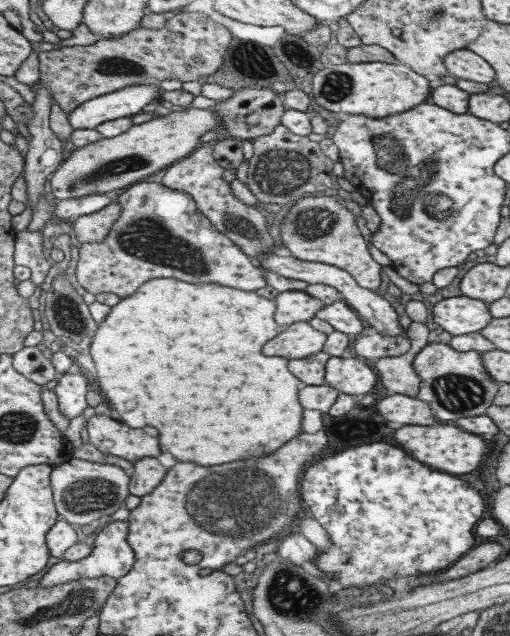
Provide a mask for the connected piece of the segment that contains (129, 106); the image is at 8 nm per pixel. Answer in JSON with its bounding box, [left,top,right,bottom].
[67,85,159,129]

